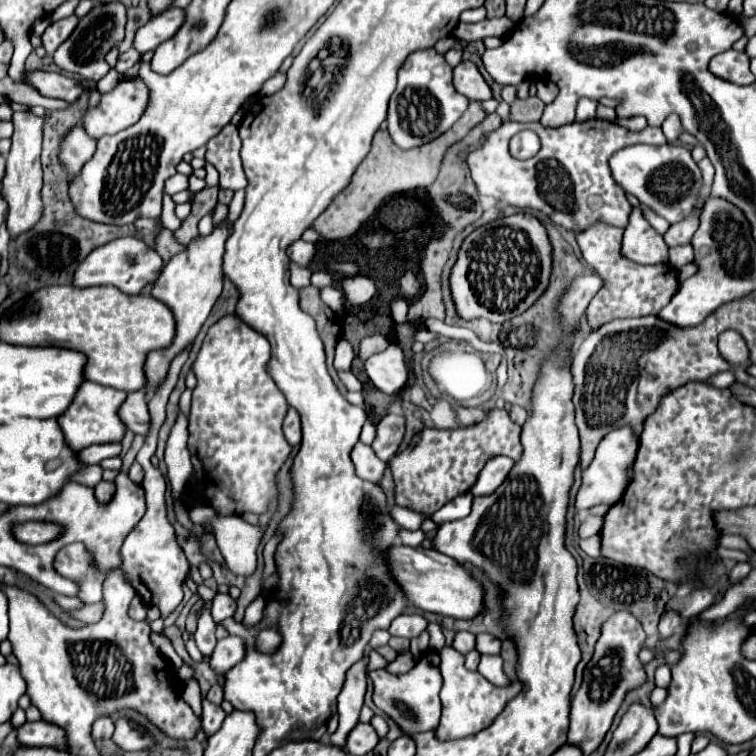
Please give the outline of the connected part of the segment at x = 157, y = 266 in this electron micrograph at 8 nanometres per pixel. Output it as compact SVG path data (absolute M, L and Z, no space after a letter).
M124 236L118 240L112 240L110 244L104 244L96 250L92 250L84 264L76 268L74 284L80 288L86 286L116 286L124 294L140 294L148 284L156 282L162 270L162 258L160 254L150 248L144 240L134 236Z

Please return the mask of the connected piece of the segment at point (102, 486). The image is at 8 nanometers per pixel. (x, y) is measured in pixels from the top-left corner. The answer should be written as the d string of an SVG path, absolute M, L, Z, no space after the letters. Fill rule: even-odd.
M100 482L100 484L94 488L94 492L96 492L96 498L98 498L100 502L108 502L108 500L112 498L112 494L114 494L114 484L112 484L112 482Z

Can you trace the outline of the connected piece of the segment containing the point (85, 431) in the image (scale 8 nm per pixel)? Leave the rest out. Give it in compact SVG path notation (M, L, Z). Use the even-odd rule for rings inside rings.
M86 380L80 386L80 392L76 394L76 400L70 404L68 412L64 412L64 416L58 418L58 424L60 424L68 444L72 444L72 448L80 450L80 448L88 448L92 444L122 442L122 438L126 434L126 426L124 426L122 418L118 416L118 410L124 404L126 396L128 394L124 390L116 390L116 388Z

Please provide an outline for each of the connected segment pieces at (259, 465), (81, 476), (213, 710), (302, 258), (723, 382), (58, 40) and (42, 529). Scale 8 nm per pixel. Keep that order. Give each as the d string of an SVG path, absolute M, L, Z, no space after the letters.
M226 314L210 326L192 364L198 386L192 394L188 448L196 472L200 472L198 462L202 464L202 472L190 480L188 490L222 516L244 512L262 514L276 496L274 474L292 450L282 432L288 402L268 374L268 362L268 338L236 314Z
M88 466L86 470L82 470L82 472L78 472L76 476L74 476L74 480L76 482L80 482L80 484L86 484L86 486L96 486L100 480L102 480L102 466Z
M206 698L202 700L202 706L204 706L204 728L206 728L206 734L212 736L224 722L226 718L226 712L222 710L222 706L216 706L212 702L208 702Z
M296 240L290 248L288 248L288 256L294 264L308 268L312 256L316 254L316 244L314 242L304 242L304 240Z
M718 372L718 374L714 374L714 376L710 376L708 378L708 382L712 384L712 386L716 386L716 388L728 388L732 382L736 382L736 376L734 376L734 372Z
M74 14L68 16L68 18L64 18L64 20L52 22L52 24L44 30L44 34L42 34L42 44L44 44L46 52L48 52L48 54L54 54L54 50L72 34L72 30L76 28L76 24L78 24L78 18L76 18Z
M26 522L26 524L18 524L14 528L16 540L26 542L26 544L50 542L50 540L58 538L60 532L62 532L62 528L58 524L50 524L50 522Z

